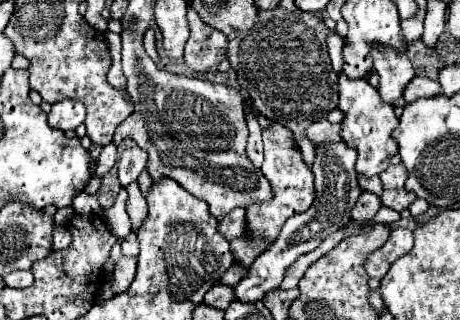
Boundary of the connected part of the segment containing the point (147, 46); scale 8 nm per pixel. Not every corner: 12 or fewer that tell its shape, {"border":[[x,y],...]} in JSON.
{"border":[[155,29],[146,30],[144,49],[151,59],[158,63],[159,54],[155,46]]}

